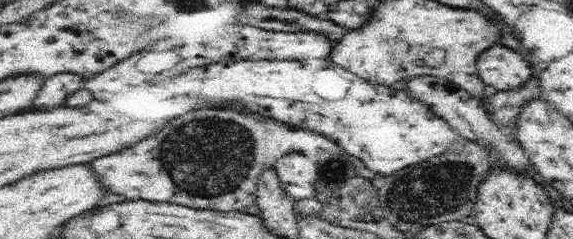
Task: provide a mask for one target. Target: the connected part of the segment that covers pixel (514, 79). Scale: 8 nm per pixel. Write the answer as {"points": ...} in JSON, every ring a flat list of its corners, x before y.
{"points":[[503,43,479,54,476,72,488,90,509,91,533,76,526,55]]}

